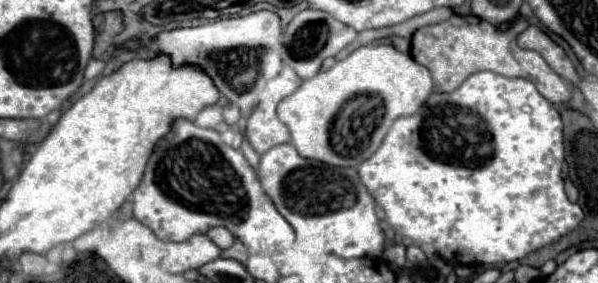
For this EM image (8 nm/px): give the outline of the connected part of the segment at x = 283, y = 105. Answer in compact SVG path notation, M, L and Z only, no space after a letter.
M384 43L358 47L346 59L336 61L332 69L331 60L326 57L312 79L304 81L292 95L280 101L278 119L290 129L292 145L298 149L298 153L302 153L302 157L334 167L356 167L380 147L394 119L414 115L420 109L420 105L432 93L432 77L424 65L410 57L410 53L402 53L394 45Z

